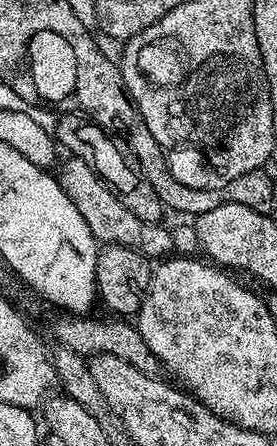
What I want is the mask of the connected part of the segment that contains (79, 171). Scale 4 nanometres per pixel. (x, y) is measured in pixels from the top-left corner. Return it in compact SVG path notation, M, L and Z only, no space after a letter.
M73 156L67 157L67 159L62 166L62 171L57 171L58 183L64 188L68 200L72 200L72 204L76 204L80 216L84 216L95 240L107 246L132 248L148 260L165 259L174 250L173 233L169 229L165 230L165 225L145 222L140 220L140 216L128 212L128 208L124 208L124 204L120 204L120 200L115 196L110 183L104 181L92 166Z

